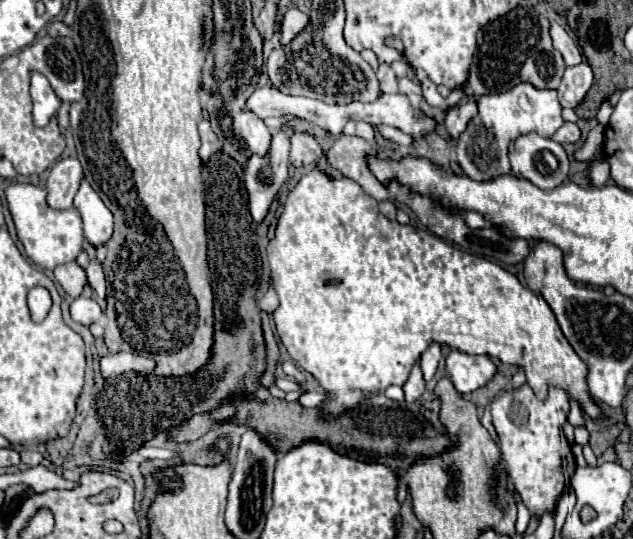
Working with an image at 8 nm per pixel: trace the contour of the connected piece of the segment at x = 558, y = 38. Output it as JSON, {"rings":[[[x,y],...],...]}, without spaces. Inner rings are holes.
{"rings":[[[557,22],[551,24],[551,38],[553,38],[555,48],[563,54],[567,66],[575,66],[575,64],[579,64],[583,60],[583,54],[579,50],[579,46],[571,40],[571,36]]]}

